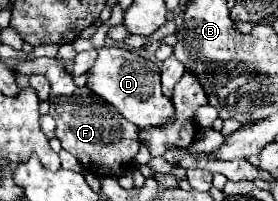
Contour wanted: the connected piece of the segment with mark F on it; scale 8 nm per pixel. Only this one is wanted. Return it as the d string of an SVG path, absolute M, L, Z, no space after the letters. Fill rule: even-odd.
M40 57L36 61L20 63L16 73L44 73L50 81L50 115L56 121L56 137L60 139L62 147L78 157L82 167L94 175L114 175L120 177L132 163L134 155L140 149L138 143L138 129L120 117L120 113L108 105L102 97L86 89L76 91L73 77L68 73L58 59ZM72 97L72 99L60 99Z

